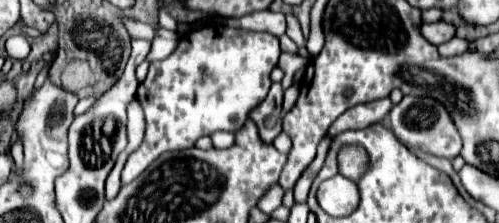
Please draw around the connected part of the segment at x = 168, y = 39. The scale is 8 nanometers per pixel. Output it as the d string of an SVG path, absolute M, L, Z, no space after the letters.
M155 26L155 38L153 38L153 46L151 52L147 54L147 60L163 60L165 56L169 56L173 50L177 48L177 34L165 30L163 26Z

